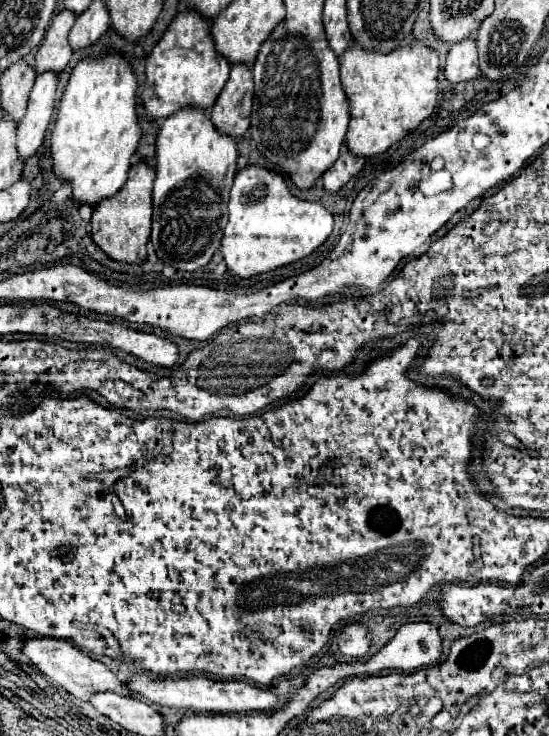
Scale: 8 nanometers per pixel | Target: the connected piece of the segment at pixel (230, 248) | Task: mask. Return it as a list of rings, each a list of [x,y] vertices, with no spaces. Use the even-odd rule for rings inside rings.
[[[246,165],[240,169],[234,177],[234,185],[230,191],[230,219],[224,229],[222,239],[222,255],[228,265],[228,269],[234,275],[240,277],[252,277],[266,271],[272,271],[276,267],[294,263],[312,251],[316,251],[332,233],[332,215],[316,201],[302,201],[296,195],[290,193],[284,177],[272,169],[258,167],[258,165]]]

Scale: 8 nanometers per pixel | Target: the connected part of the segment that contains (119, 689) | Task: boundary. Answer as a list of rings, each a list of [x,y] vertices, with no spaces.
[[[34,637],[24,643],[22,651],[32,659],[32,663],[44,675],[48,675],[54,683],[62,685],[68,693],[72,693],[80,701],[88,701],[88,697],[92,697],[92,693],[102,693],[102,691],[120,693],[126,697],[130,695],[130,689],[124,683],[120,683],[116,679],[116,675],[104,663],[80,653],[80,649],[70,645],[68,641],[58,641],[58,639],[50,639],[50,637]]]

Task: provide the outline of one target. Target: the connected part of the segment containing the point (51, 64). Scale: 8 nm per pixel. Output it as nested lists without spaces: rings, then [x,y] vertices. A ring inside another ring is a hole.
[[[66,9],[52,19],[52,25],[46,31],[46,37],[42,39],[42,45],[36,53],[34,67],[38,73],[48,71],[48,69],[62,71],[68,65],[68,61],[72,57],[72,47],[68,45],[68,33],[74,25],[74,19],[76,19],[76,15],[68,13]]]

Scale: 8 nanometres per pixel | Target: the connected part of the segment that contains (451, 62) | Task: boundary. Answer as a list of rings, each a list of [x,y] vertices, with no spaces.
[[[468,37],[466,41],[452,45],[448,51],[448,57],[446,57],[444,77],[450,83],[460,83],[460,81],[474,79],[478,73],[480,73],[480,65],[478,65],[476,39]]]

